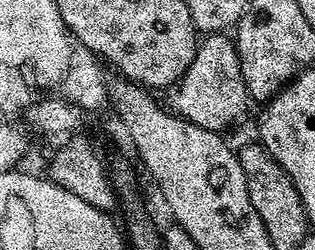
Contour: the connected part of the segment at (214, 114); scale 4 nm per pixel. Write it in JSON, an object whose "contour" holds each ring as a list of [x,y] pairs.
{"contour":[[[224,32],[206,34],[196,46],[193,63],[168,95],[172,112],[206,130],[225,133],[241,120],[251,100],[240,73],[240,57],[234,40]]]}

